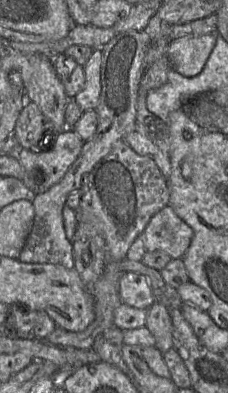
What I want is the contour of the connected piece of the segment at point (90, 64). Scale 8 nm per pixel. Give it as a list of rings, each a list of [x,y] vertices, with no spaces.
[[[101,48],[93,49],[89,60],[83,67],[85,86],[73,98],[83,111],[96,109],[98,105],[101,93],[100,67],[102,56]]]

